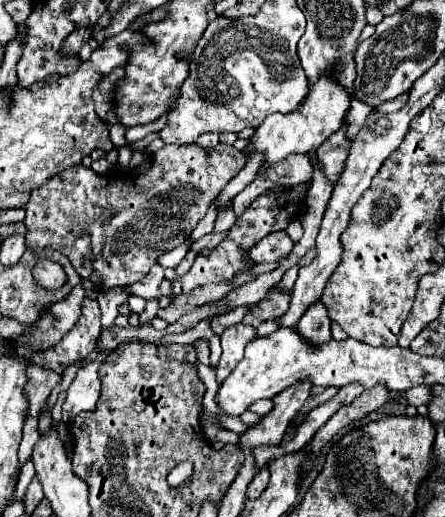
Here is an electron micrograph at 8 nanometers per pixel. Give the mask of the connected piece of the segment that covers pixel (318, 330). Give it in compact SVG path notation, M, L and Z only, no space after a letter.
M317 301L301 317L297 333L301 333L301 337L305 337L309 345L323 345L325 341L331 339L329 327L331 327L331 319L327 315L327 309L321 301Z

